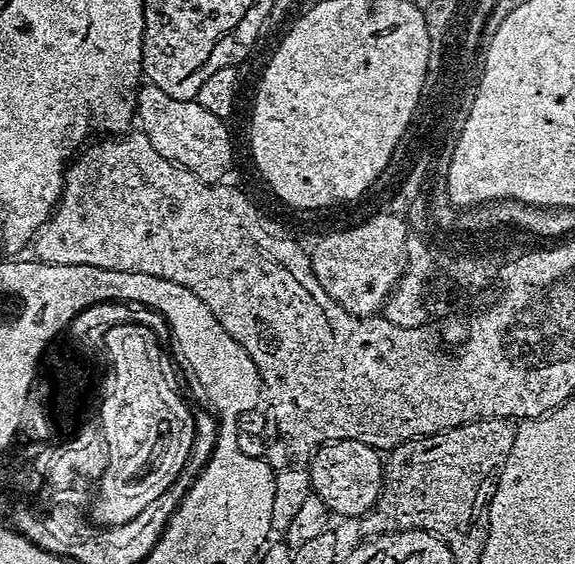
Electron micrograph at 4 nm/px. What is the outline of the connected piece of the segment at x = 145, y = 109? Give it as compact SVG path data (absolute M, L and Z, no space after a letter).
M148 83L141 88L136 100L136 117L139 128L154 143L154 149L166 159L170 159L175 165L181 165L184 169L189 169L198 179L203 181L219 182L220 177L232 165L232 133L227 129L225 118L213 115L211 111L206 111L206 107L199 105L194 99L183 101L174 99L166 95L158 86Z

